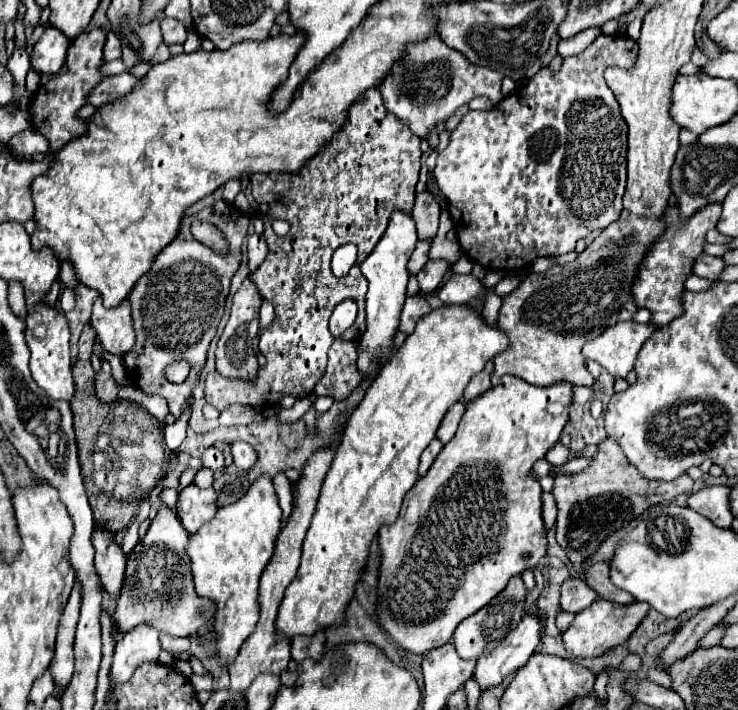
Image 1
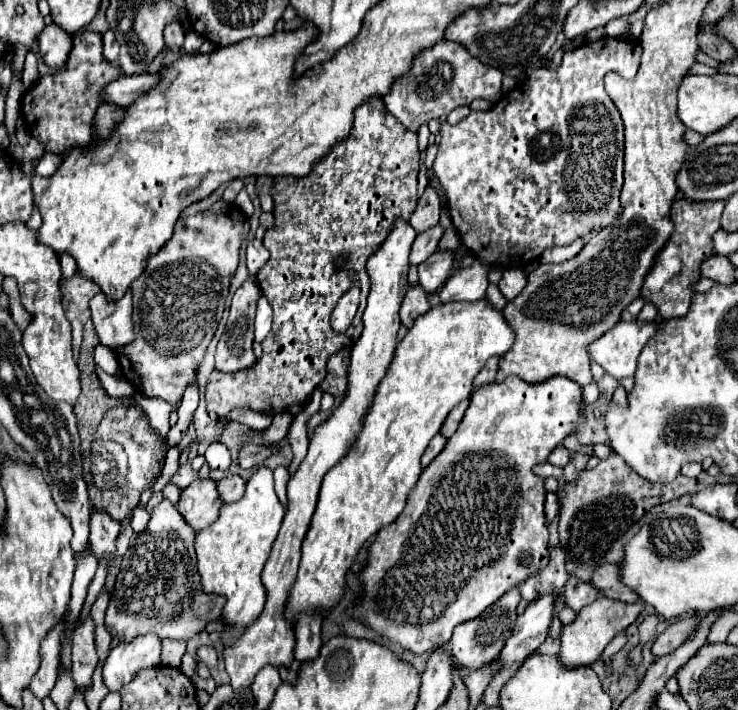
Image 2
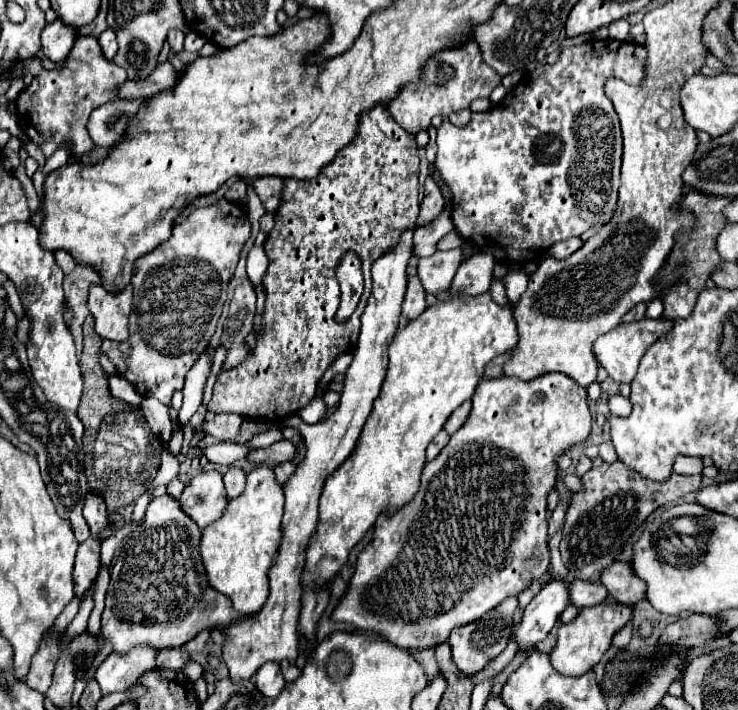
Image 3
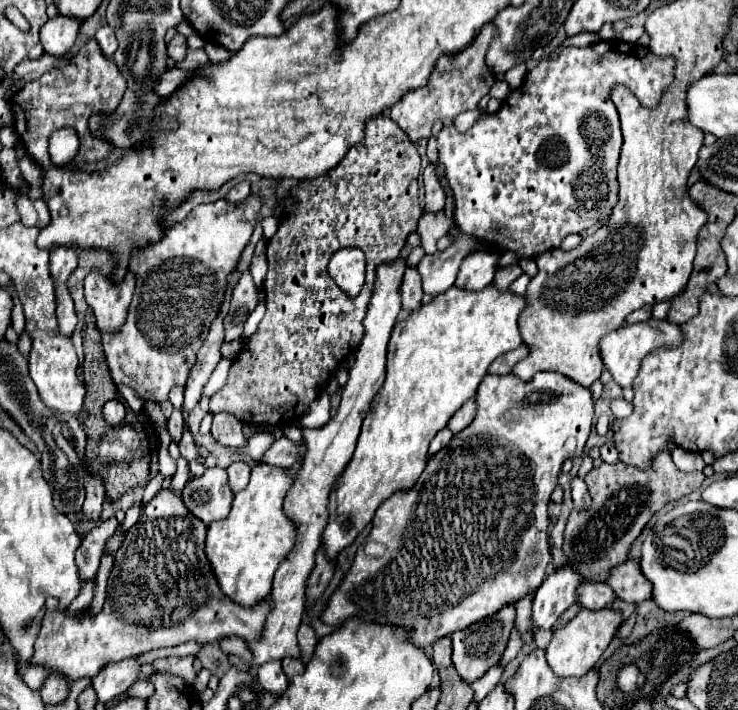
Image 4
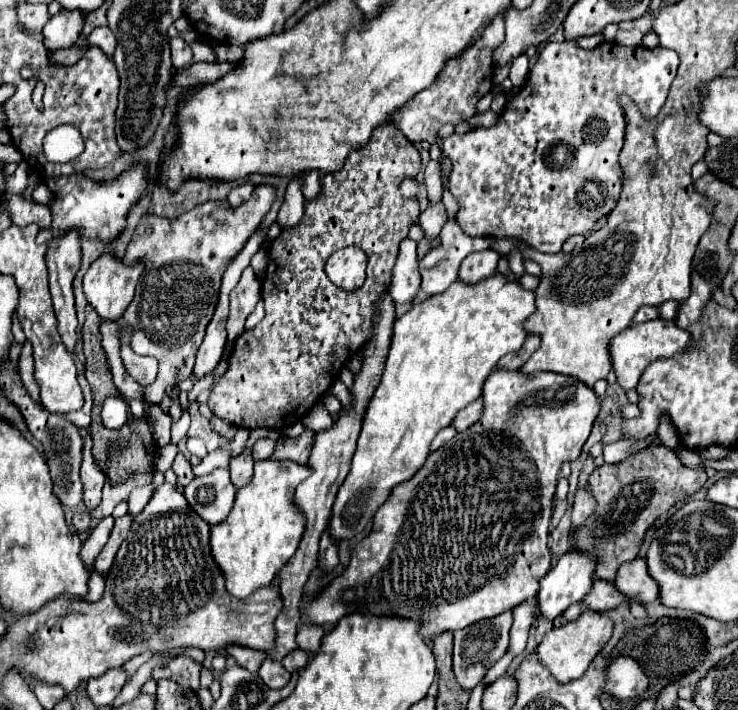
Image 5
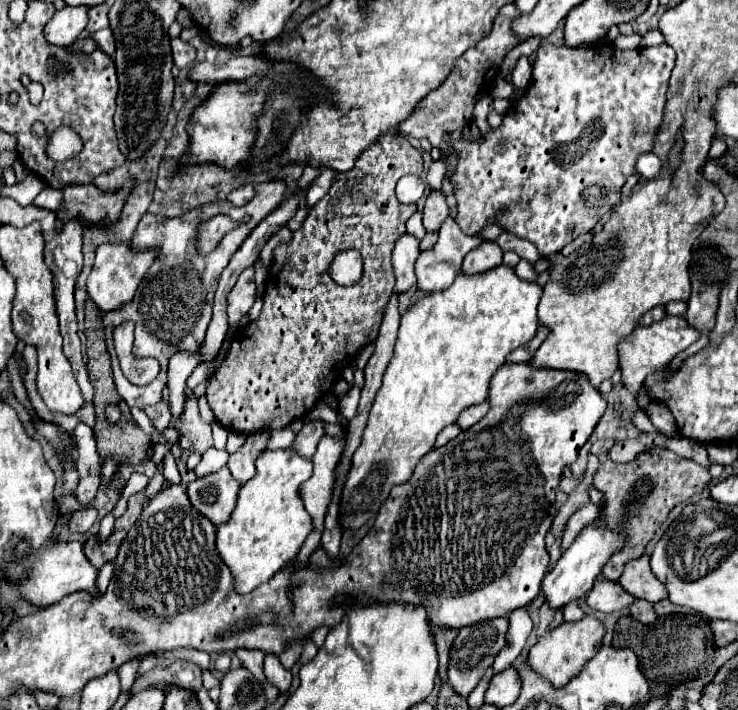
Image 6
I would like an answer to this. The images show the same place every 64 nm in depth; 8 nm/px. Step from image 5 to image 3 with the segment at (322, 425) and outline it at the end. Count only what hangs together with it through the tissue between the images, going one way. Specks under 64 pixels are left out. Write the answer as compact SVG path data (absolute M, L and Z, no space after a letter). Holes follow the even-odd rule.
M323 396L315 397L309 405L301 408L298 415L307 424L316 424L324 419L326 412L326 405L323 401Z

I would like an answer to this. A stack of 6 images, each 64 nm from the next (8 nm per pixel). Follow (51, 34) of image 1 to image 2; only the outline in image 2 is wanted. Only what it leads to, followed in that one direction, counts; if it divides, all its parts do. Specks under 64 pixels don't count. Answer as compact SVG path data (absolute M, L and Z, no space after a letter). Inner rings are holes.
M50 24L38 36L38 52L44 64L52 70L58 70L66 64L66 58L72 50L72 36L64 34L60 26Z

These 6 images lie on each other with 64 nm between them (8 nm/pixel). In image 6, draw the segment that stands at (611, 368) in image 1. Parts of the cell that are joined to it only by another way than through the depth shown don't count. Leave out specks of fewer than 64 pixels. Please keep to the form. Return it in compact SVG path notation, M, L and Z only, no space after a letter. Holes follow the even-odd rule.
M666 316L660 322L652 322L650 326L636 326L628 338L622 338L618 342L618 364L622 372L622 384L636 394L640 388L644 388L644 378L658 368L664 368L672 362L672 358L686 350L692 342L700 338L700 332L688 326L682 316Z

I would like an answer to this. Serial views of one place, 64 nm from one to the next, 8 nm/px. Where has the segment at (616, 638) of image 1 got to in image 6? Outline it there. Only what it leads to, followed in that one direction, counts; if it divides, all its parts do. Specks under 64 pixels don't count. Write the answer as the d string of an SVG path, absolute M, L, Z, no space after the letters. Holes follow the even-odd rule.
M592 614L584 616L578 622L564 622L558 628L546 632L536 642L536 646L532 646L530 656L528 656L528 664L538 674L542 674L544 678L548 678L554 686L558 686L558 688L566 686L568 680L572 680L574 676L578 676L580 670L584 668L584 664L598 652L598 648L602 646L604 632L606 632L604 624L596 616L592 616Z

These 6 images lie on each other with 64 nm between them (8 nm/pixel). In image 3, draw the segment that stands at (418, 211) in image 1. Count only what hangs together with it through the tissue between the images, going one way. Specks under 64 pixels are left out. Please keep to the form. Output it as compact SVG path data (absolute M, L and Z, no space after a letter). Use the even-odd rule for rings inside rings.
M428 176L426 184L424 184L424 200L420 202L420 214L416 218L416 226L426 226L428 222L432 222L444 208L444 198L440 188L436 186L436 182Z

